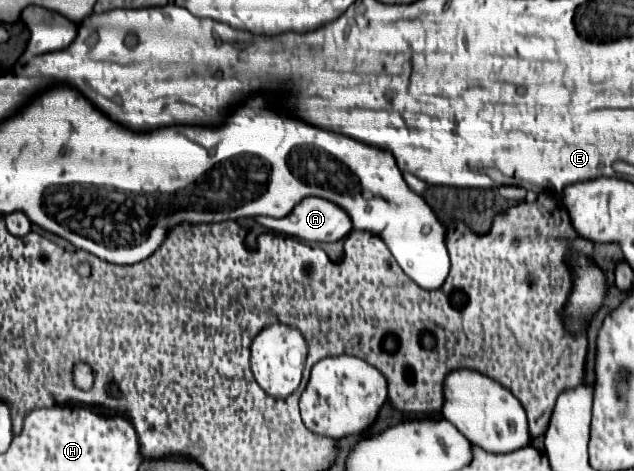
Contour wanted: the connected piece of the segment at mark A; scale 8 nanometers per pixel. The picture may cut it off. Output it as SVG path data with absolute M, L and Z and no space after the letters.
M305 197L287 217L256 216L255 221L271 231L287 233L303 241L339 241L353 229L351 217L337 205L321 197Z

